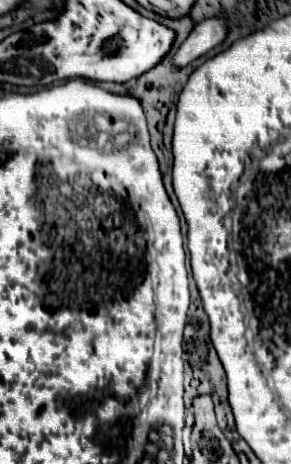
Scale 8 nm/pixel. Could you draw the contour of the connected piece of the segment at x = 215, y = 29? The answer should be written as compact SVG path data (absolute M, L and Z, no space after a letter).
M207 18L191 30L191 34L185 38L185 42L179 46L179 50L173 56L173 66L183 68L195 58L203 56L217 44L221 44L227 36L227 22L223 18Z

